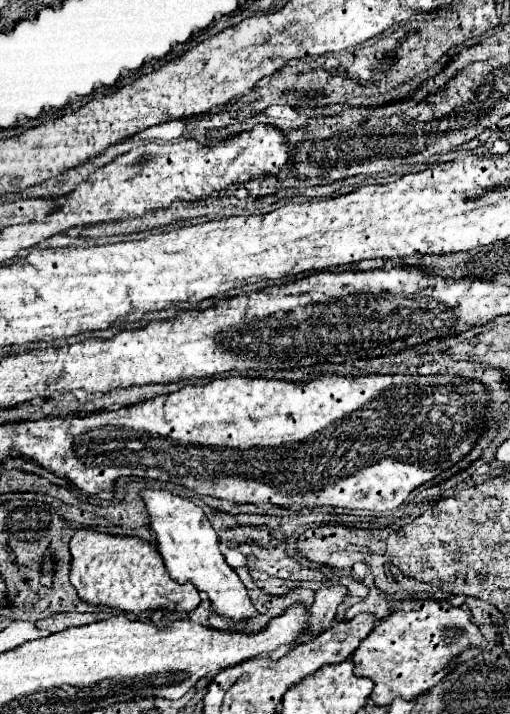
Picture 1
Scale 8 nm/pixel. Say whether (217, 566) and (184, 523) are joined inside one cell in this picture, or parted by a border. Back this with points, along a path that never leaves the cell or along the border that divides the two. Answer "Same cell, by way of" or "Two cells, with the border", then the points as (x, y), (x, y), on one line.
Same cell, by way of (204, 543), (192, 534)

